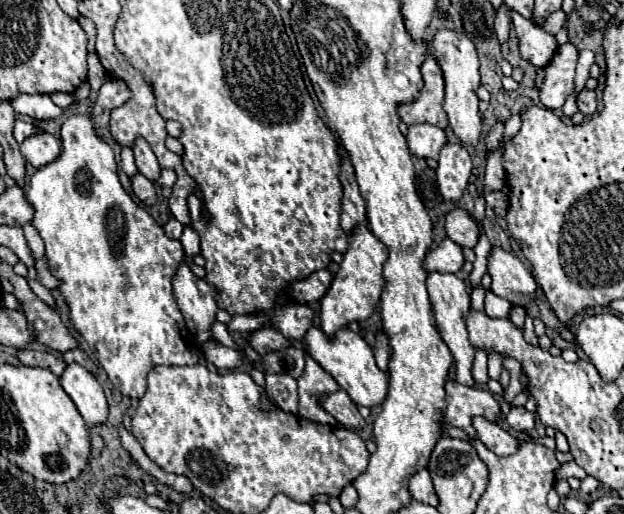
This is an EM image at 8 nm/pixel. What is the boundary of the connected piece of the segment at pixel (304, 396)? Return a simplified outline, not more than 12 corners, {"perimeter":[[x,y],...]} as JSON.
{"perimeter":[[308,353],[298,377],[298,417],[336,425],[320,397],[338,383]]}

